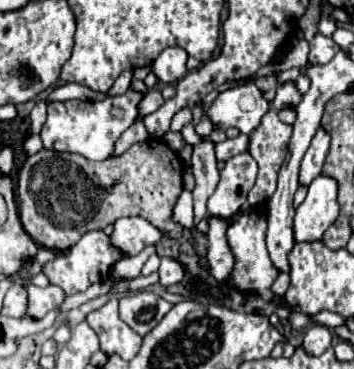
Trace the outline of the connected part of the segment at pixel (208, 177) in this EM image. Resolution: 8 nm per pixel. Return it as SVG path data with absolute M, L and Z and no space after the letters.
M188 122L180 134L182 134L184 142L192 146L192 172L196 178L196 188L192 192L194 194L194 220L200 222L202 218L208 216L206 200L218 182L214 144L210 140L206 140L204 136L196 134L194 122Z

